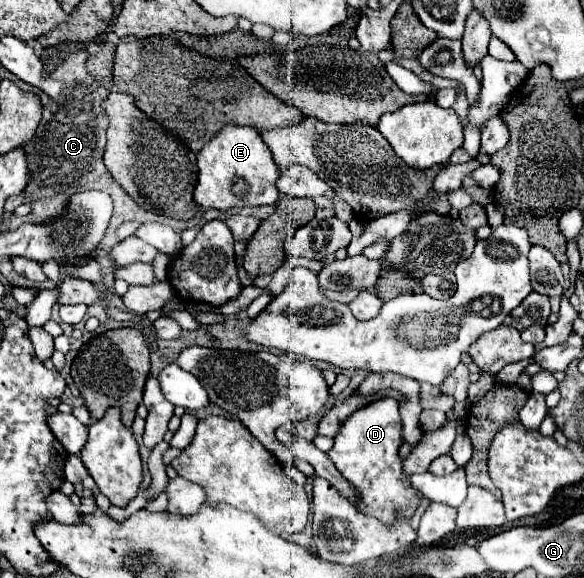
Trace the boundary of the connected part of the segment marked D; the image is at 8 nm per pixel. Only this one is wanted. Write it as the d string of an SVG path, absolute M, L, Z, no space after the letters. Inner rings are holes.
M379 398L371 404L367 404L365 408L359 408L357 412L353 412L341 426L333 448L327 452L327 456L331 458L331 462L335 464L335 468L361 492L361 504L359 510L375 516L377 520L385 522L385 524L393 524L395 520L409 520L415 512L415 508L419 506L419 496L417 492L411 488L409 482L409 494L399 494L401 492L401 480L403 480L403 470L401 470L401 460L397 456L397 450L401 446L401 420L399 420L399 404L395 398Z

